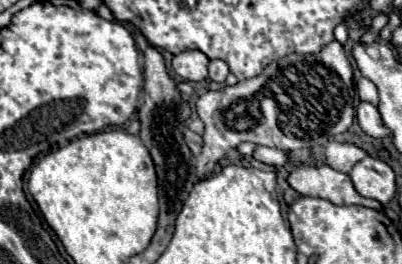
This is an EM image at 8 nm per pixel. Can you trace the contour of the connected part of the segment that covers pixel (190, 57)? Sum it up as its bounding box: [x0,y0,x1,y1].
[171,50,209,82]

